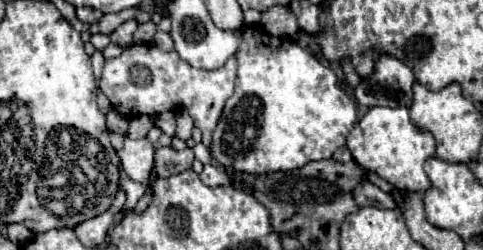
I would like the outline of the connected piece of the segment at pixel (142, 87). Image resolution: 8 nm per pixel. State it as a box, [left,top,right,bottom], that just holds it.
[100,44,236,146]

